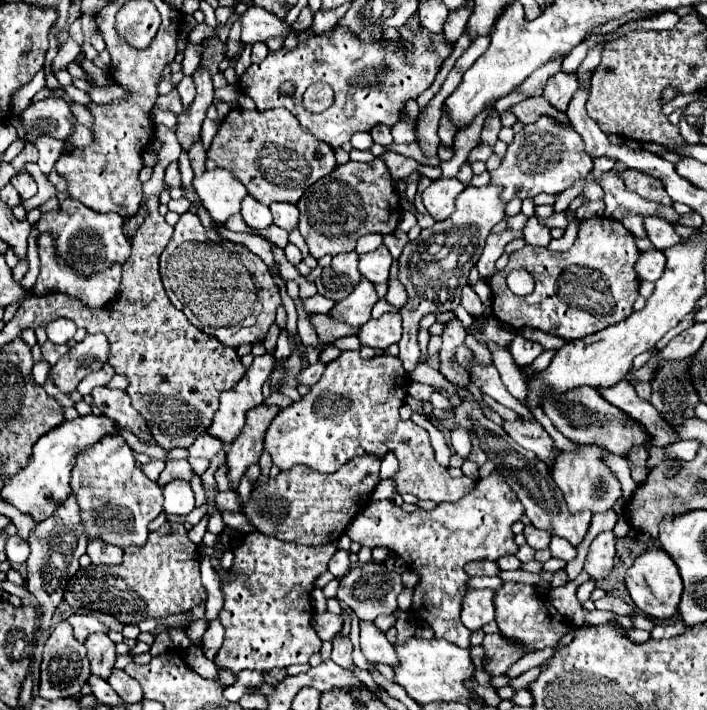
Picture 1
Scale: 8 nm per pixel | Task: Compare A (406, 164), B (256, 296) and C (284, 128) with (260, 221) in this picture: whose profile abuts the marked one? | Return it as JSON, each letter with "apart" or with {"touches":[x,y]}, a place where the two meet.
{"A":"apart","B":"apart","C":{"touches":[257,200]}}

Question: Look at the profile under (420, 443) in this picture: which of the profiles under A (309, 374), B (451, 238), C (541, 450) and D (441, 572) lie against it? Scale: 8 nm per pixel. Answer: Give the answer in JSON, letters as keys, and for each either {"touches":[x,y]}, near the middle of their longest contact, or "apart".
{"A":{"touches":[321,375]},"B":{"touches":[403,367]},"C":"apart","D":{"touches":[461,498]}}

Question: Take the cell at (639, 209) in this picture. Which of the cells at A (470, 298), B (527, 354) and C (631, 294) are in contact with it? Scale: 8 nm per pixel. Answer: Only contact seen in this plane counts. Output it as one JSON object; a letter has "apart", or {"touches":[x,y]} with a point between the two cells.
{"A":"apart","B":"apart","C":{"touches":[612,218]}}

